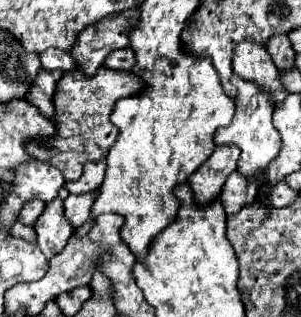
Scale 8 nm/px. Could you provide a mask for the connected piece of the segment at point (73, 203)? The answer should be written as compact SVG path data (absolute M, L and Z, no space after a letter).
M97 192L95 194L81 194L81 196L69 196L67 198L67 218L71 220L71 224L77 228L81 226L89 214L91 214L91 206L97 198Z

